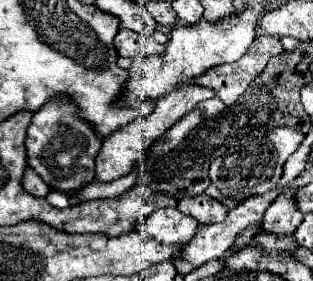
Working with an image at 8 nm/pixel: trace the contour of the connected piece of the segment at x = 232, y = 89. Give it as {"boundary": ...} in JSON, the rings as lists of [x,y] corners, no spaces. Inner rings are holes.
{"boundary":[[[259,35],[239,61],[213,67],[205,75],[201,75],[197,83],[215,91],[215,97],[219,97],[223,103],[235,101],[239,99],[239,95],[243,95],[255,75],[265,69],[265,63],[279,53],[283,53],[279,39],[271,35]]]}

